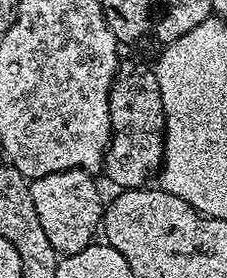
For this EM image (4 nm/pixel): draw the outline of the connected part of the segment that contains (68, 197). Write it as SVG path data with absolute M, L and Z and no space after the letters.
M63 171L38 177L28 184L30 197L34 197L38 221L50 245L54 245L61 256L73 255L86 249L101 230L106 203L100 200L100 191L92 179L95 178L86 171Z

